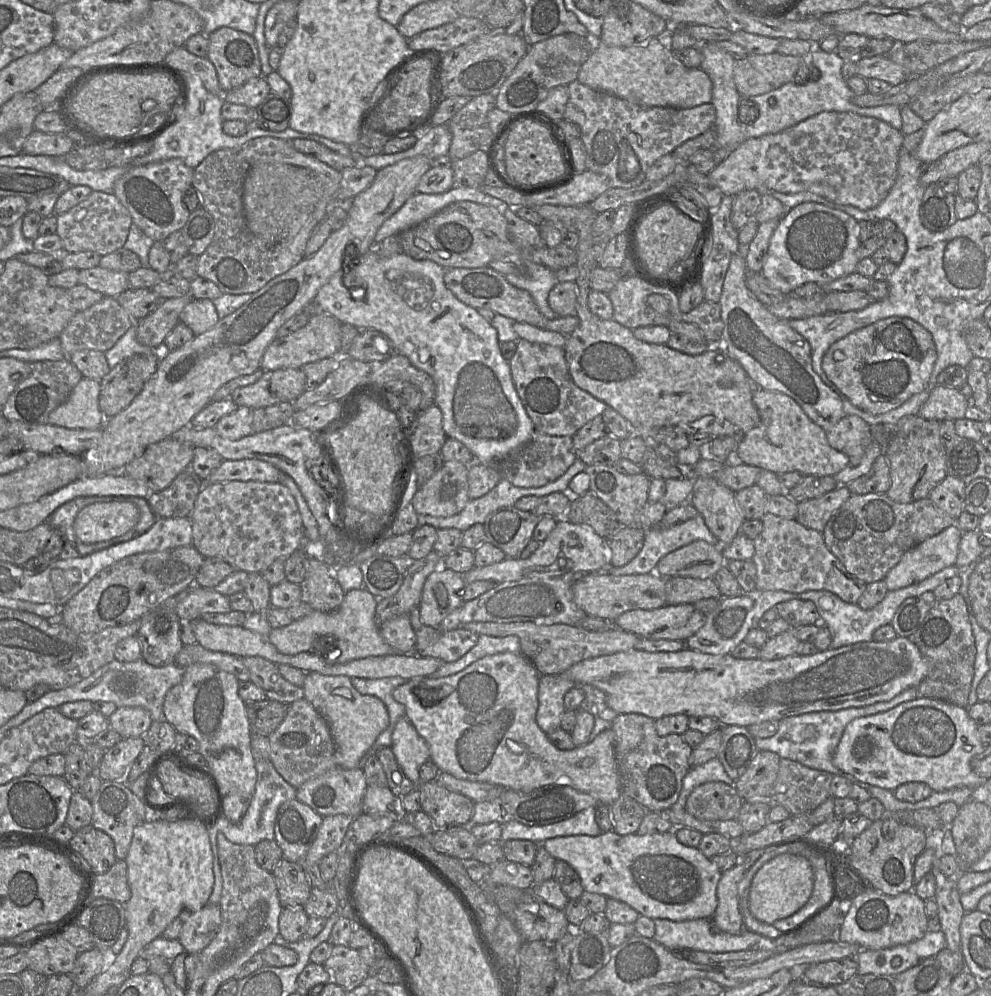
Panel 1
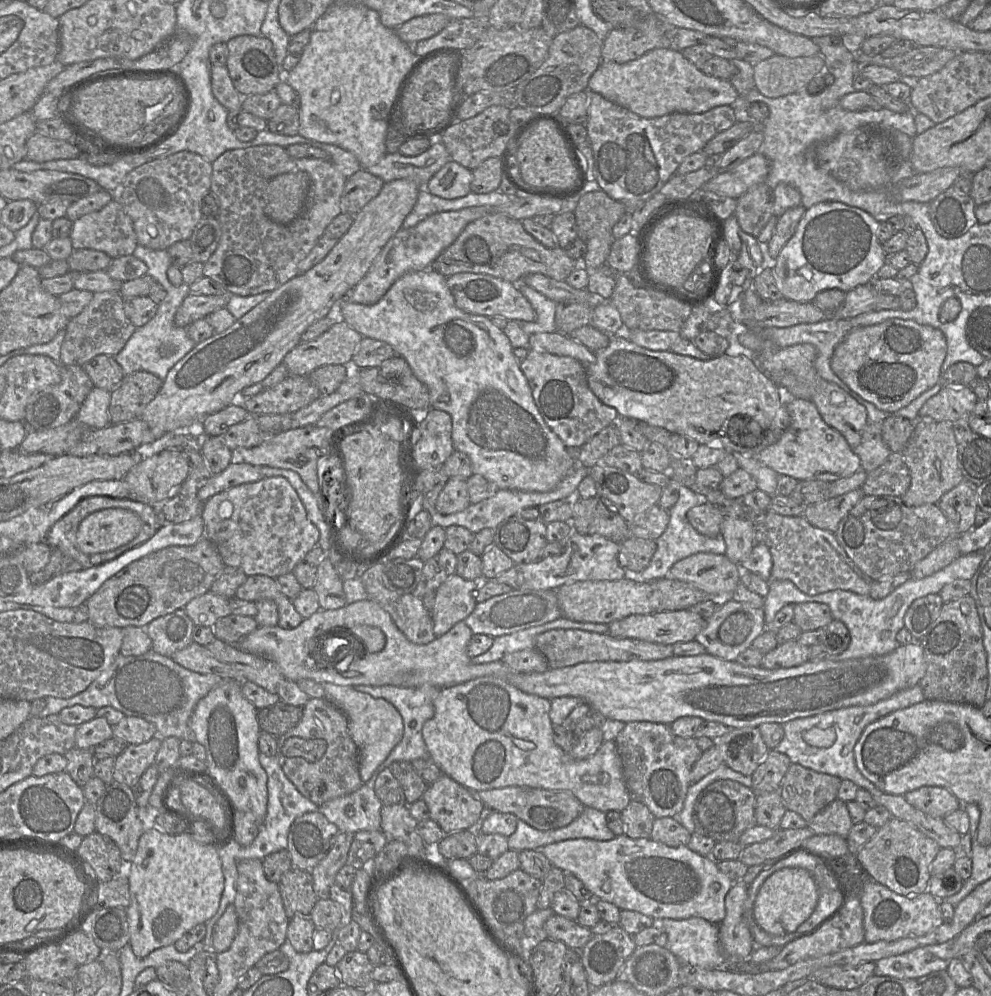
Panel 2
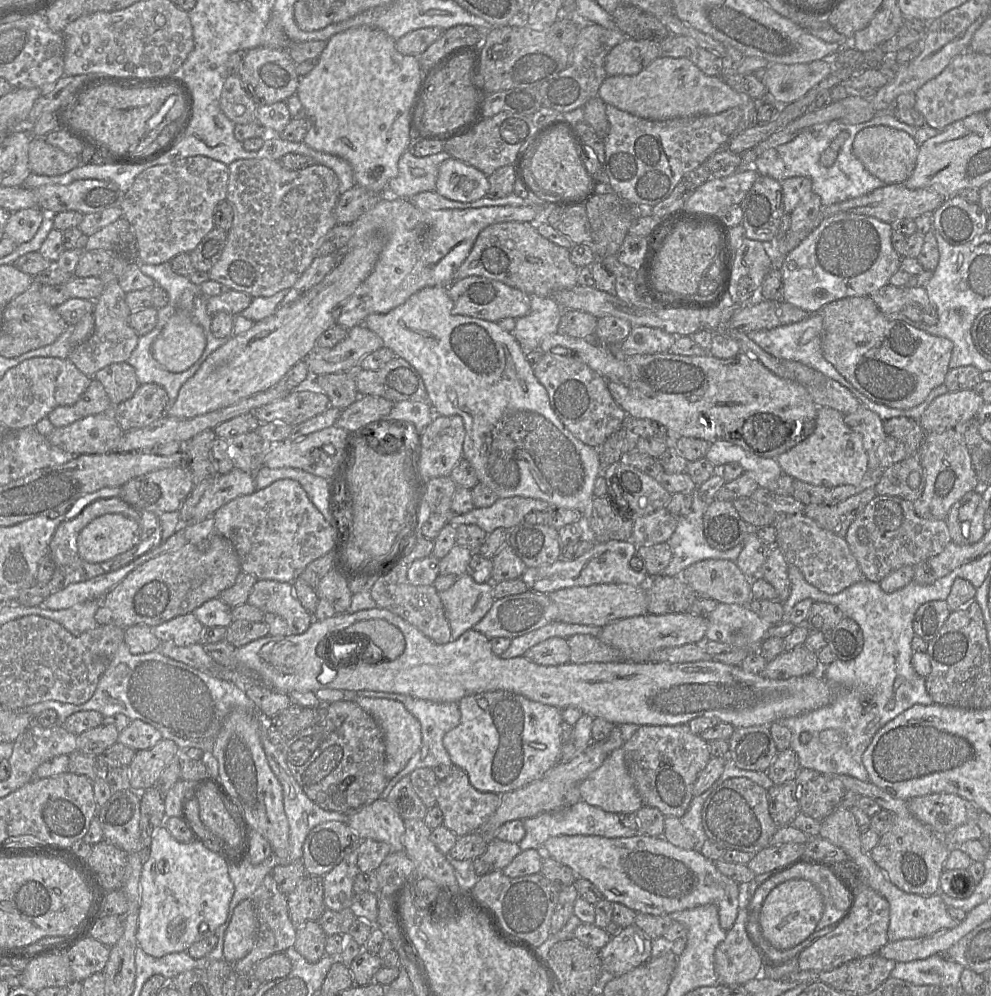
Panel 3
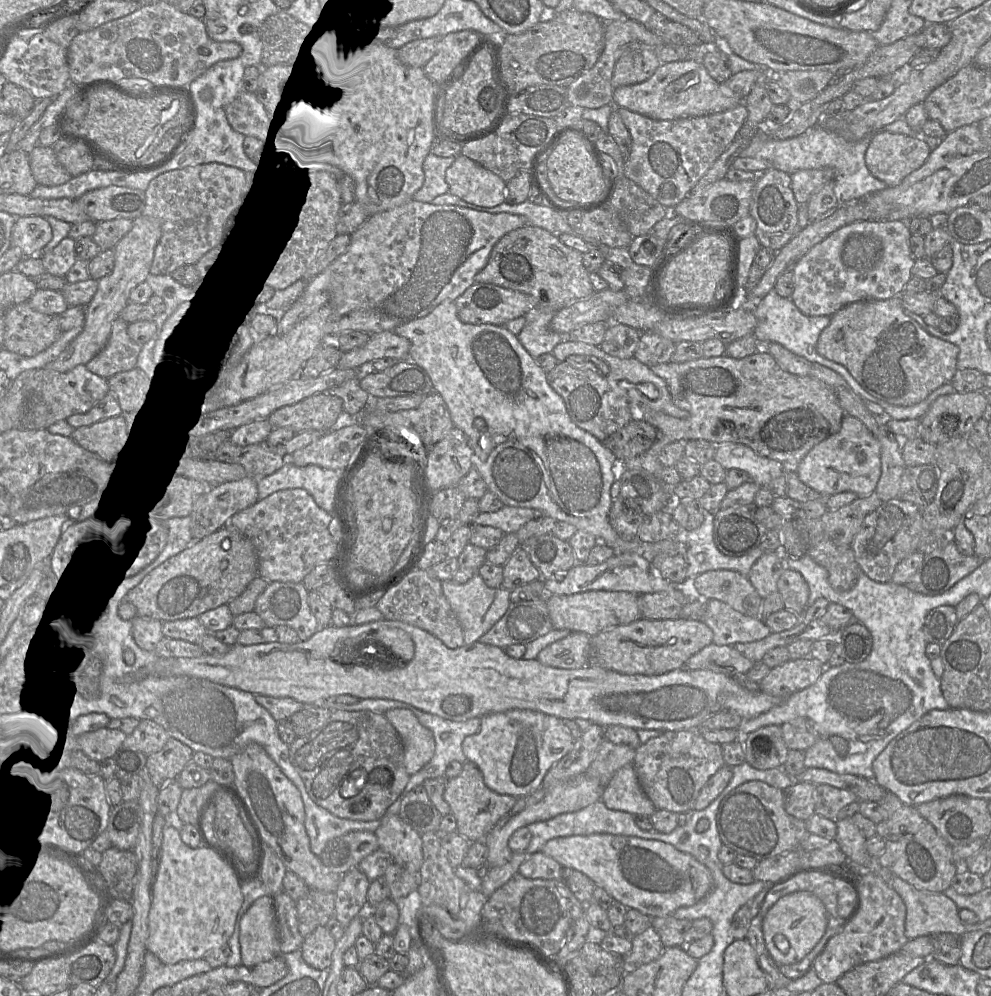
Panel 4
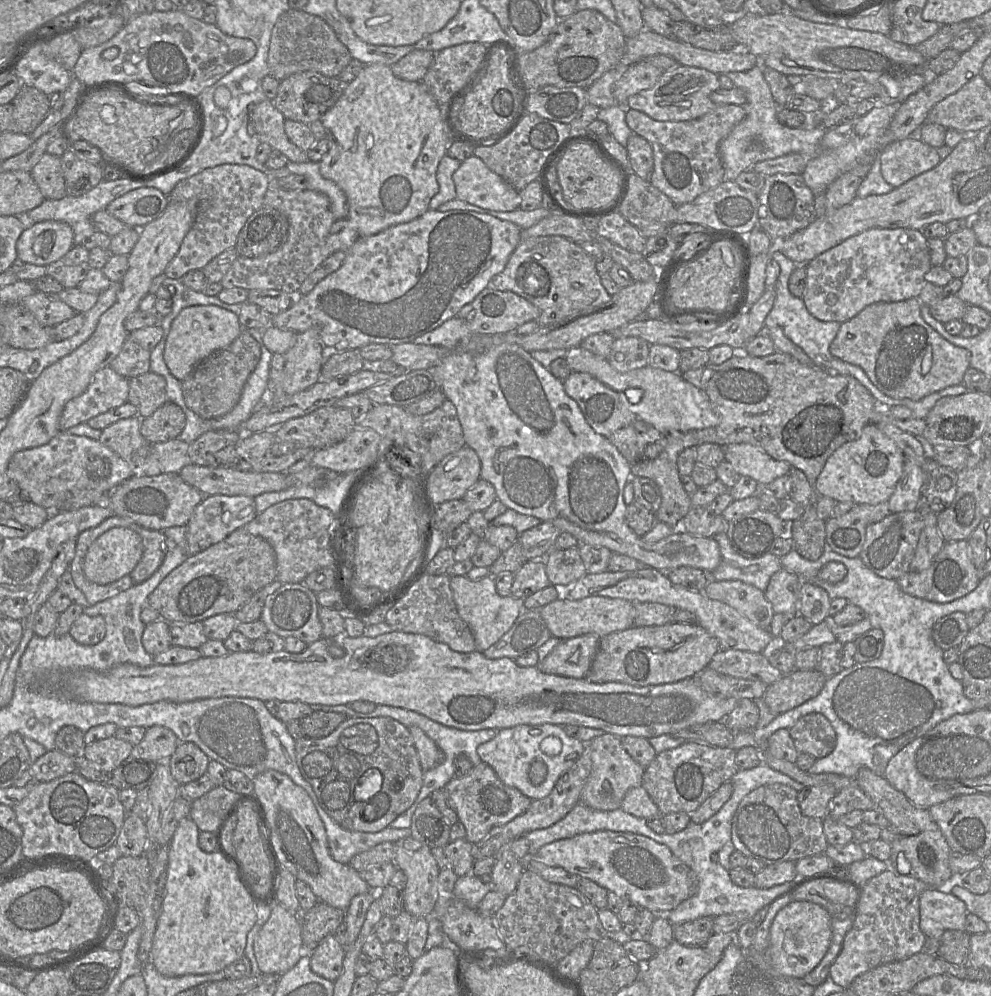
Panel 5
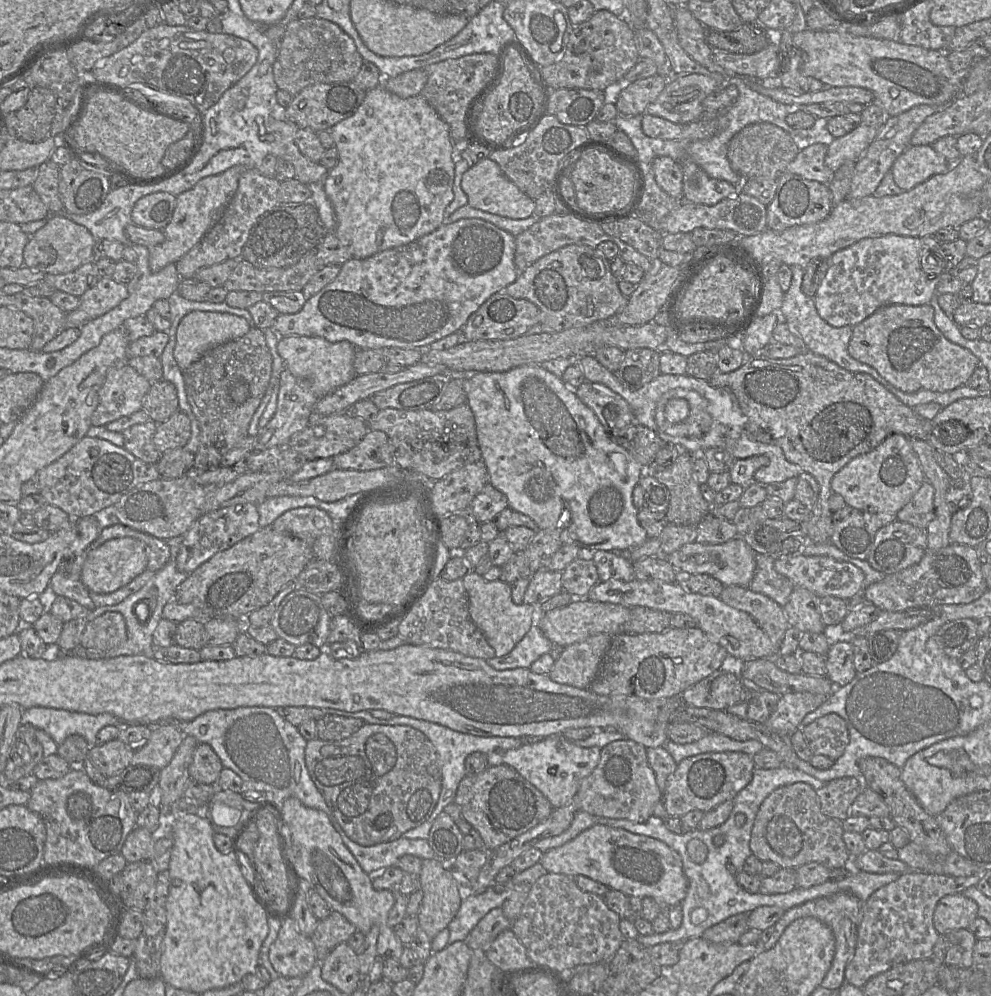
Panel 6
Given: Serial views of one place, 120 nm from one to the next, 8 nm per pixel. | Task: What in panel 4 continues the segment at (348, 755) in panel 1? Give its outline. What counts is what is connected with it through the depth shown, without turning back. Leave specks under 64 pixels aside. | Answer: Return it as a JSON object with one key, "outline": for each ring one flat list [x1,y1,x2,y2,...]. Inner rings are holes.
{"outline":[[393,708,384,716,398,732,404,746,404,765,412,775,421,770,433,758,435,740,432,732,424,727,408,709]]}

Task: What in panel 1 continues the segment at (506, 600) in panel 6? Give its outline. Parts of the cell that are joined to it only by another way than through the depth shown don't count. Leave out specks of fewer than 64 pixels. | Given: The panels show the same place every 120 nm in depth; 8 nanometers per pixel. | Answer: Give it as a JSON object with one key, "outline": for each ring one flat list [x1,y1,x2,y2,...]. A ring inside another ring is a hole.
{"outline":[[445,566,431,573,424,583,418,606,421,622,439,628,450,613,464,604,462,597,466,585,461,574]]}

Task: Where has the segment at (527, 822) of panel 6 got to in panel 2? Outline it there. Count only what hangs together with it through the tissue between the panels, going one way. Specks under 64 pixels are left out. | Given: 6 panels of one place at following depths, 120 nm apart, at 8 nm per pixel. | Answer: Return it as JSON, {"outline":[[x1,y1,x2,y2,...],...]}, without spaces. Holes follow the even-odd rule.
{"outline":[[447,775,428,784,422,799,426,803,430,818,447,833,476,829,480,818,484,818,486,807,472,792]]}

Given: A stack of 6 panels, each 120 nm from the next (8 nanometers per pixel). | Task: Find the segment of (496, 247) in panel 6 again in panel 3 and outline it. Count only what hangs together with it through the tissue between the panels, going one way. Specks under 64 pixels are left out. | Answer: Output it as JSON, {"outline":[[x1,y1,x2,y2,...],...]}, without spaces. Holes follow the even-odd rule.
{"outline":[[394,196,383,197,373,208,353,222,353,234,346,250,362,246,375,232,384,232,387,241,371,274,358,286,353,294,336,309,335,323,350,329,362,325,370,314,385,314,403,304,413,294,425,287,448,286,454,282,456,269,468,256,479,233,489,225,501,222,533,222,537,216,531,206,488,206,473,209,420,210,409,199]]}

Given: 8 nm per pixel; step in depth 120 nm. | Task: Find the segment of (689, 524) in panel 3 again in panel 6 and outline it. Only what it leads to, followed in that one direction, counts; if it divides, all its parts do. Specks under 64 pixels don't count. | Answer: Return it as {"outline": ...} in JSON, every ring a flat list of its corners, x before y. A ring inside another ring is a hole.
{"outline":[[756,554,755,561,756,568,748,589,768,596,783,607,789,601,793,583,775,570,773,555]]}

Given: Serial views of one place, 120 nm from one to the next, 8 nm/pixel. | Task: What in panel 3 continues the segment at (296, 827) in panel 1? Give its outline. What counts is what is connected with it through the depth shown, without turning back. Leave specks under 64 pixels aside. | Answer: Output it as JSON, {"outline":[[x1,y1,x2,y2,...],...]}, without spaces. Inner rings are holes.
{"outline":[[328,821,315,826,303,843,302,861,306,873,323,877,355,851,360,841,345,822]]}

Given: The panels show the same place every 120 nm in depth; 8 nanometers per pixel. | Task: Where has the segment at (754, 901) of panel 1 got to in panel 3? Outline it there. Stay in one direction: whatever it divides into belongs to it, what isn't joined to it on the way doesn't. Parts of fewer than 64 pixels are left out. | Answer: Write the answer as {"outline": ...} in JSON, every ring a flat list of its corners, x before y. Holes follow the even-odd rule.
{"outline":[[792,879,776,886,766,897,759,915,765,940,778,950,796,947,812,935,823,914,823,899,814,884]]}

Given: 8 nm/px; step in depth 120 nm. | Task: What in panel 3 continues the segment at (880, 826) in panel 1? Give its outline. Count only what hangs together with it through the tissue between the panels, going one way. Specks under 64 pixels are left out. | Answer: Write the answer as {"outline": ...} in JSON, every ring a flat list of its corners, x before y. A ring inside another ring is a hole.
{"outline":[[893,815,892,826,880,836,878,844,869,853,888,879,906,893,932,895,939,893,940,876,949,849,939,836,913,815]]}

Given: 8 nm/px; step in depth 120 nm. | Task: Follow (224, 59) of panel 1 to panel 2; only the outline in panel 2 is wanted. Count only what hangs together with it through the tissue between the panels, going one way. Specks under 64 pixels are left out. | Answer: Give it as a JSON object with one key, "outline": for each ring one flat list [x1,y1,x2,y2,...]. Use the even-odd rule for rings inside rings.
{"outline":[[241,35,230,39,226,43,228,57,225,64,236,90,243,96,265,94,274,90,283,80,283,70,278,64,272,42,259,35]]}

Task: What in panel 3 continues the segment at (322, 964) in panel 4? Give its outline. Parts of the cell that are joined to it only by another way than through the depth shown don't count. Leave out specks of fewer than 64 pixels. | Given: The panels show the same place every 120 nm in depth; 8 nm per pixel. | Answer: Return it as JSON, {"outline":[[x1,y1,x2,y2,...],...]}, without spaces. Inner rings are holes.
{"outline":[[309,921,296,929,293,947,307,962,316,963,326,954,327,937,318,922]]}

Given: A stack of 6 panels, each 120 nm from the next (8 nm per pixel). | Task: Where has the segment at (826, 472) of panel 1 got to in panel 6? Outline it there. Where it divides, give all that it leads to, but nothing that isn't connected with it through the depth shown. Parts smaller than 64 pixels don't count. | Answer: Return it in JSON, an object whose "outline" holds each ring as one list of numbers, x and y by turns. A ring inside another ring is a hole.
{"outline":[[893,434,872,451,850,460,833,476,831,489,833,493,841,495,846,505,853,509,897,514,911,501,925,481,909,438]]}

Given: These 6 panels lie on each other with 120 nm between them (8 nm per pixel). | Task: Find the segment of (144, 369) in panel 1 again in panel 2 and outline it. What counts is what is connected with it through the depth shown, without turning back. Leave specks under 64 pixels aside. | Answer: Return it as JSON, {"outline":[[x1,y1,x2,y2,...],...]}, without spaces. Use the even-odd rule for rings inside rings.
{"outline":[[146,371,126,375,121,384,111,392,108,408,113,424,141,419,147,405,157,396,162,380]]}

